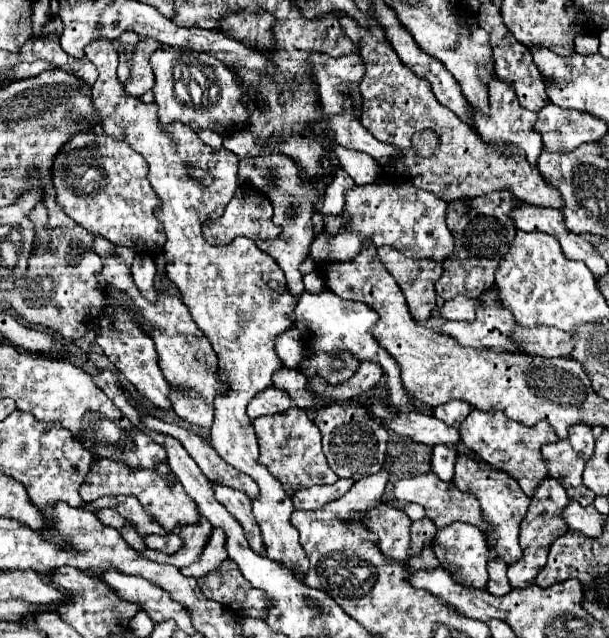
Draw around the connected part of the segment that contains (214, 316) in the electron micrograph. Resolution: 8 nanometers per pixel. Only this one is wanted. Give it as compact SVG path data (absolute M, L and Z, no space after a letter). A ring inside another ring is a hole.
M93 41L85 49L85 57L97 67L99 77L93 85L93 101L103 119L103 131L113 139L127 141L149 163L147 179L157 193L161 205L155 209L155 217L163 223L167 241L163 245L165 273L181 293L181 301L187 305L193 321L209 337L217 357L223 381L229 385L225 395L215 399L215 421L211 427L211 447L237 471L247 473L259 485L259 497L253 501L253 515L261 527L267 557L283 561L297 577L307 573L307 555L299 545L299 533L291 525L289 517L295 511L291 497L283 491L279 481L259 465L257 437L251 427L251 419L245 409L247 403L267 389L273 381L273 373L283 367L275 353L275 339L289 327L293 327L293 309L297 299L285 291L277 293L267 287L269 279L285 281L283 271L275 259L263 253L255 241L237 237L225 247L213 247L205 241L201 227L207 217L219 217L235 189L237 181L237 157L235 153L207 147L195 131L185 125L173 123L169 131L163 131L157 119L155 103L141 103L135 97L123 93L123 85L117 79L117 51L111 41ZM187 165L201 167L213 175L211 187L199 187L187 175Z

